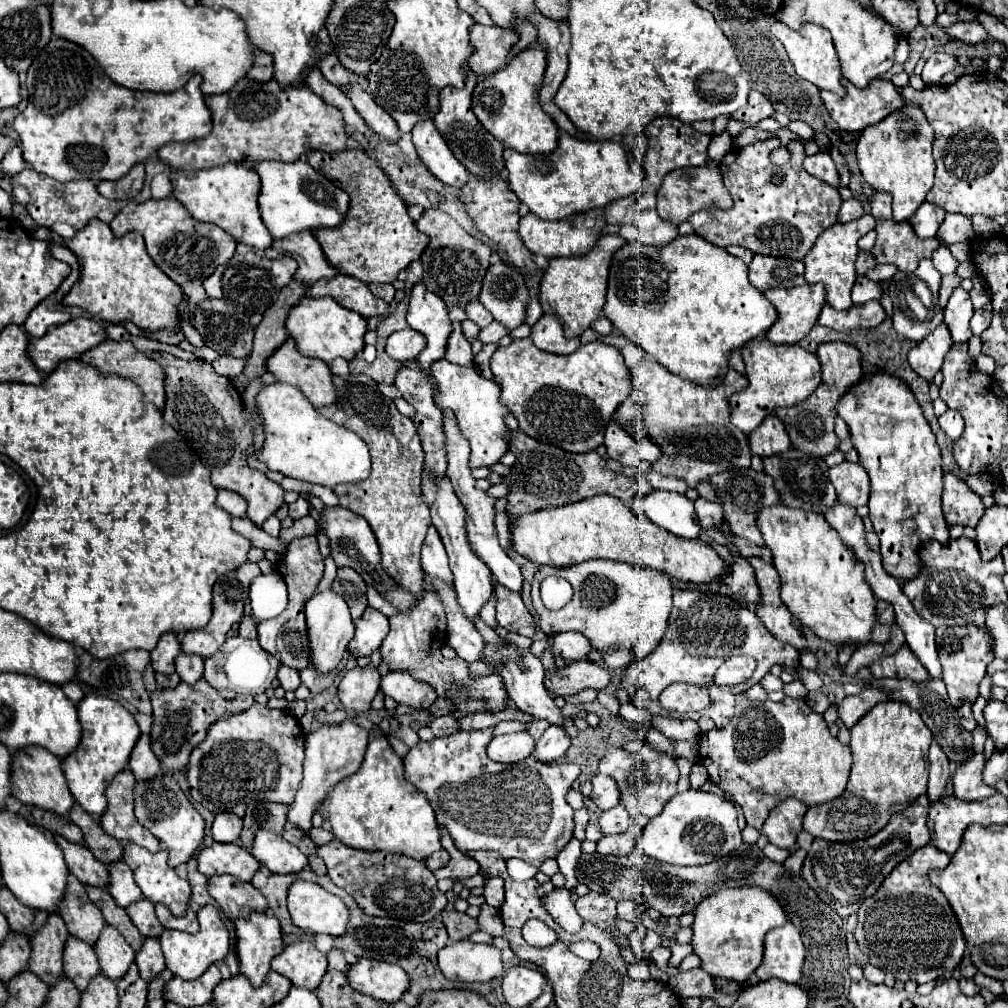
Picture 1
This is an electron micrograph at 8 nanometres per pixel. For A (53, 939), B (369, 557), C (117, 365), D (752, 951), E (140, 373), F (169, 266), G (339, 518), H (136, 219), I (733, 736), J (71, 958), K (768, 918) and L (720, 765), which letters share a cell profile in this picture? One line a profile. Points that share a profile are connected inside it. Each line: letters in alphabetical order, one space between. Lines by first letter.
A
B G
C E
D K
F H
I L
J

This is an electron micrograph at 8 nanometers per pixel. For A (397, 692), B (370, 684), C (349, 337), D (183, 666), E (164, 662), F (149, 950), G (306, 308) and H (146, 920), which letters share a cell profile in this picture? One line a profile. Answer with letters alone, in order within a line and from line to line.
A
B
C G
D
E
F
H

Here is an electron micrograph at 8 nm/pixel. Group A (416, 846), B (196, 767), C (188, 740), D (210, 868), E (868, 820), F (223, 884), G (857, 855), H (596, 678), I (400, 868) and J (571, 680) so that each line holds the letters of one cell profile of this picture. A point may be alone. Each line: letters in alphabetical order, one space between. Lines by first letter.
A
B
C
D
E
F
G
H J
I

